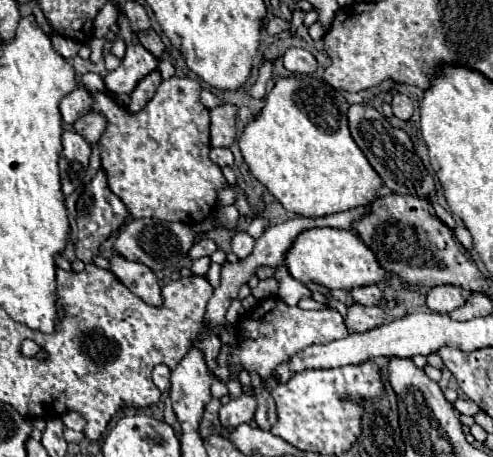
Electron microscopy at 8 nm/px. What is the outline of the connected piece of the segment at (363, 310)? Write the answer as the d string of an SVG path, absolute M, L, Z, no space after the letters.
M352 305L348 307L348 315L344 319L344 325L350 333L368 331L384 323L384 309L382 307L366 307L366 305Z

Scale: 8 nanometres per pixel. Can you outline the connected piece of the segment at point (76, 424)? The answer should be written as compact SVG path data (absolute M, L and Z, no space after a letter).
M68 411L66 415L62 415L62 422L67 428L75 431L83 431L86 425L86 419L74 411Z

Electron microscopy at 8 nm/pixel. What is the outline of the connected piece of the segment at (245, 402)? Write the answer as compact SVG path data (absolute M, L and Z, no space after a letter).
M250 387L250 391L244 391L238 399L230 399L230 403L220 409L220 423L224 427L236 427L242 423L250 423L254 419L256 409L258 409L256 391L254 387Z

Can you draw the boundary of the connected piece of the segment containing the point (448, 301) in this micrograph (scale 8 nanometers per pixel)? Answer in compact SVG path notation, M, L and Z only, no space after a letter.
M438 285L428 291L426 305L438 313L450 313L450 311L462 307L470 295L472 295L472 291L466 291L456 285Z

